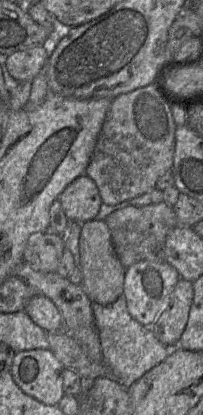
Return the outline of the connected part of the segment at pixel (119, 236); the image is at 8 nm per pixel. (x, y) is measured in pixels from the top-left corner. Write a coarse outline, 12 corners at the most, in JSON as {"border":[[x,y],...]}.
{"border":[[164,201],[107,216],[114,250],[127,269],[165,262],[177,226]]}

